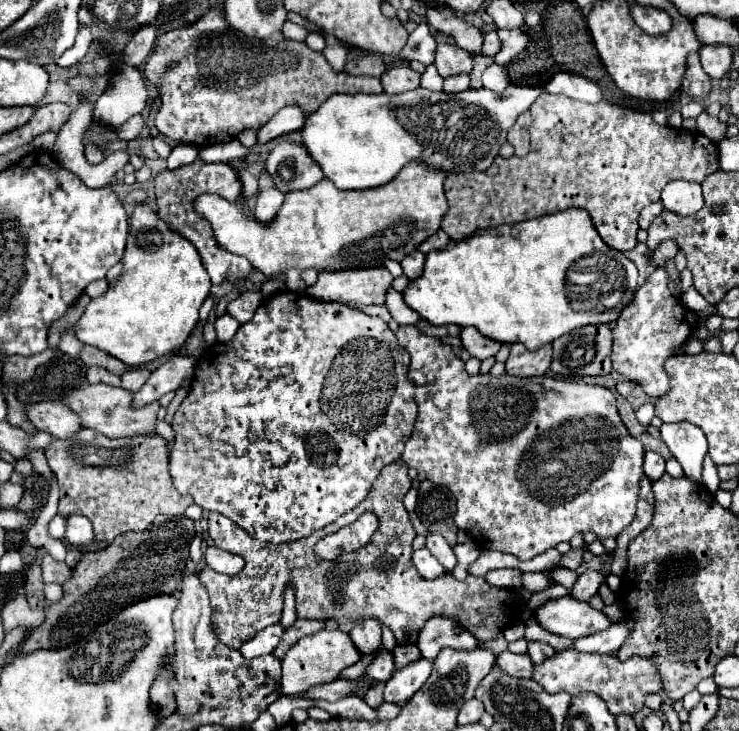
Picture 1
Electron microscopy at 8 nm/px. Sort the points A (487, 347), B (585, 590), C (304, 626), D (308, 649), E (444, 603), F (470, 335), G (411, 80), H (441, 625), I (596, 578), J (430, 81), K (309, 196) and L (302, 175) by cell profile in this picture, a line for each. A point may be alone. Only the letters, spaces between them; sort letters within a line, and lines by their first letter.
A F
B I
C
D
E
G
H
J
K
L

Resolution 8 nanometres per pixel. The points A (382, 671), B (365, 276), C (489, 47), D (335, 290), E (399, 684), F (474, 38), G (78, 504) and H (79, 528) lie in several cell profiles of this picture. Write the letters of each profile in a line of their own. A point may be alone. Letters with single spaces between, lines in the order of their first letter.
A
B D
C
E
F
G
H

